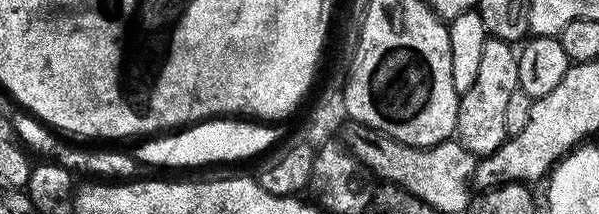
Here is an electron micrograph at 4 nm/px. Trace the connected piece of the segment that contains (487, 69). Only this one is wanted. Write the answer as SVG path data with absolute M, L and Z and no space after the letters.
M489 37L482 44L482 61L478 68L478 80L460 95L455 137L472 154L487 156L501 146L509 135L506 132L506 107L510 96L520 89L519 53L511 42Z

